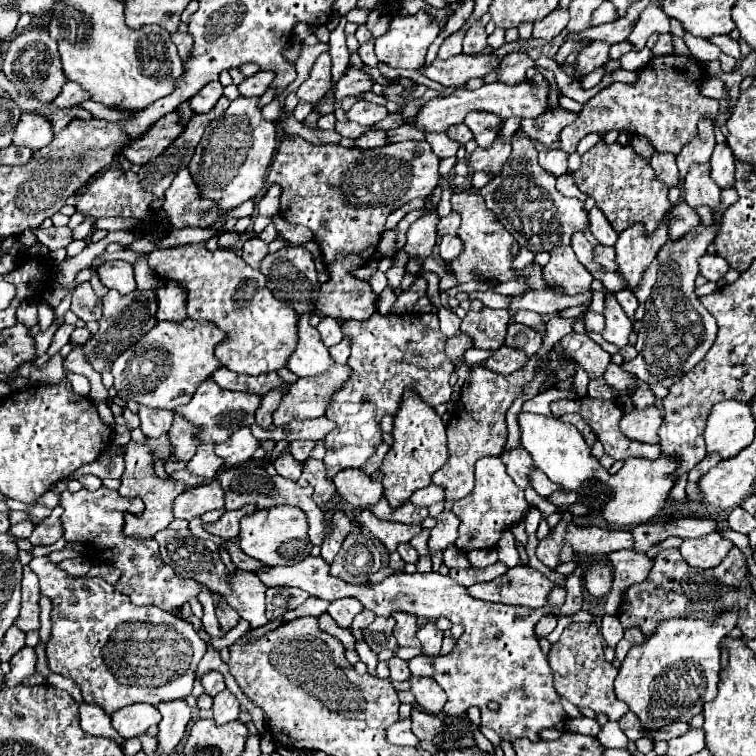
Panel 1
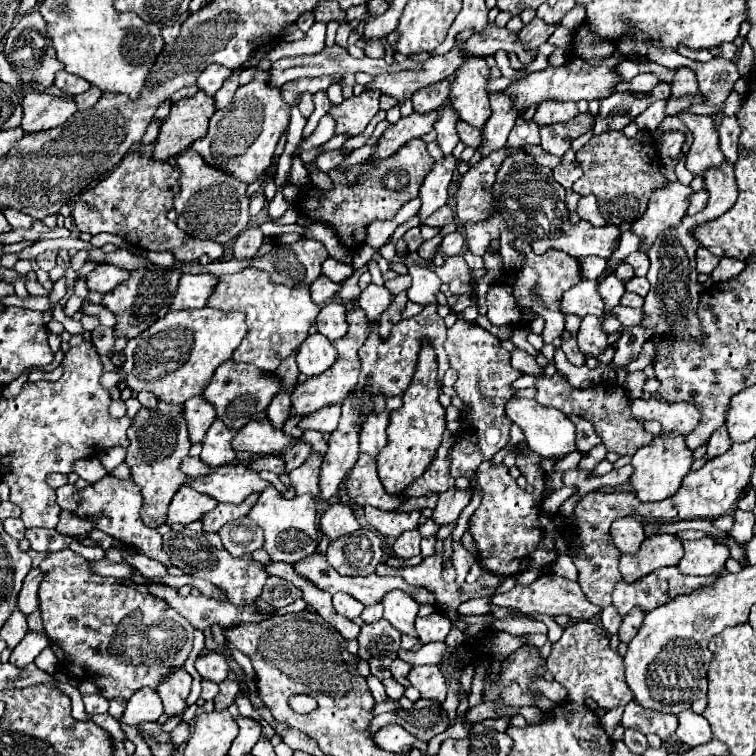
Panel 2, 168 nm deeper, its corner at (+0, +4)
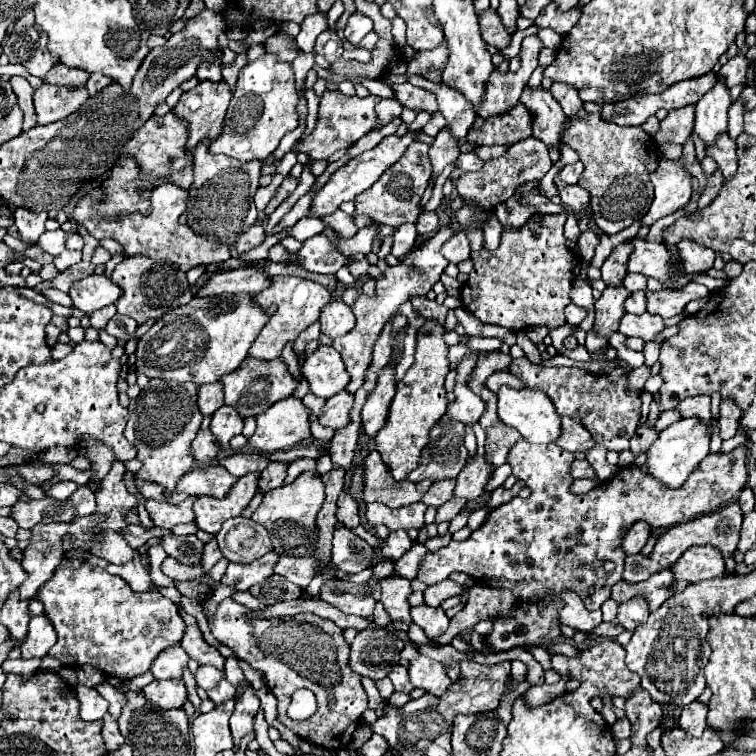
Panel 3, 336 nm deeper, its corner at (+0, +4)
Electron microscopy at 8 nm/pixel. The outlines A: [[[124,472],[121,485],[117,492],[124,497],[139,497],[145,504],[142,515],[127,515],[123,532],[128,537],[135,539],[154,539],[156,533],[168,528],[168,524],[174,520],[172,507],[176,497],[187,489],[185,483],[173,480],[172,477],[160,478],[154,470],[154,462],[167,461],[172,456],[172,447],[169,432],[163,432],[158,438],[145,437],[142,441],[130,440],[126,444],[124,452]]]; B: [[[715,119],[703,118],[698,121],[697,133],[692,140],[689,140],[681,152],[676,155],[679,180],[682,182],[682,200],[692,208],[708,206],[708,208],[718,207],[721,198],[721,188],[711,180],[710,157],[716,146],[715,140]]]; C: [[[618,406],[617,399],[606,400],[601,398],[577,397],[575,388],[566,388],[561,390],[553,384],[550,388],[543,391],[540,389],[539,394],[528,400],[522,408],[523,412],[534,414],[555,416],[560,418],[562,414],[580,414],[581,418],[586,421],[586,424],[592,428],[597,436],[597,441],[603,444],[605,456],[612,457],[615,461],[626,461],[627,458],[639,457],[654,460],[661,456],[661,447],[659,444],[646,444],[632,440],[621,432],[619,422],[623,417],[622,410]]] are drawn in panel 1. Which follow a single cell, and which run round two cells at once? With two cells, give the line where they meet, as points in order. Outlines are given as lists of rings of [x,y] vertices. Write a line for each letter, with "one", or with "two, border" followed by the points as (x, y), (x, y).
A: one
B: two, border (708, 163), (695, 162), (685, 173), (682, 181)
C: two, border (577, 397), (553, 400), (549, 405), (549, 410), (552, 414)

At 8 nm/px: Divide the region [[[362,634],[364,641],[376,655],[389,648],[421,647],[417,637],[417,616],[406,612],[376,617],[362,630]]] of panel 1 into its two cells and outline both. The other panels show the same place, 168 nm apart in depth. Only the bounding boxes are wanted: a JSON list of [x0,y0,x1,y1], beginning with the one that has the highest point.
[[394,612,421,647],[362,616,399,655]]

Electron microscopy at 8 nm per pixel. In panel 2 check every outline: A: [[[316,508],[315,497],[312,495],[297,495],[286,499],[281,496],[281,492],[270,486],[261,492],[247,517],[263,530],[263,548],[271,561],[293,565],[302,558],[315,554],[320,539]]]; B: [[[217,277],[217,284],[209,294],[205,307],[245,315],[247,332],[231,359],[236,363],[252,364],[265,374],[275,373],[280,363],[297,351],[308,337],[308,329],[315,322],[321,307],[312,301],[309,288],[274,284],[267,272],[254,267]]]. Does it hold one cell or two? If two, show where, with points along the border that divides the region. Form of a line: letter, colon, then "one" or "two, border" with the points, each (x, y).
A: one
B: one

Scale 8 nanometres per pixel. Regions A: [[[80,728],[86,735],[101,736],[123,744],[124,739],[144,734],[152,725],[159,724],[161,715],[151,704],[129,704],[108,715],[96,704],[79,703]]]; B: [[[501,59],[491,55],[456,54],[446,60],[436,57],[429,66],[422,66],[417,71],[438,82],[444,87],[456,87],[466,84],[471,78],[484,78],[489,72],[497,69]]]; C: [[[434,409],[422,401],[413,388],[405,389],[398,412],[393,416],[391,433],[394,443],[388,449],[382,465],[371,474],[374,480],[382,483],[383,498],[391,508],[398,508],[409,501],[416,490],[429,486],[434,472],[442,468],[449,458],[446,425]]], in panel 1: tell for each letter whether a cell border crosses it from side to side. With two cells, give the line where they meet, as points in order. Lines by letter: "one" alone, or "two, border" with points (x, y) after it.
A: two, border (110, 715), (111, 726), (123, 739)
B: one
C: one

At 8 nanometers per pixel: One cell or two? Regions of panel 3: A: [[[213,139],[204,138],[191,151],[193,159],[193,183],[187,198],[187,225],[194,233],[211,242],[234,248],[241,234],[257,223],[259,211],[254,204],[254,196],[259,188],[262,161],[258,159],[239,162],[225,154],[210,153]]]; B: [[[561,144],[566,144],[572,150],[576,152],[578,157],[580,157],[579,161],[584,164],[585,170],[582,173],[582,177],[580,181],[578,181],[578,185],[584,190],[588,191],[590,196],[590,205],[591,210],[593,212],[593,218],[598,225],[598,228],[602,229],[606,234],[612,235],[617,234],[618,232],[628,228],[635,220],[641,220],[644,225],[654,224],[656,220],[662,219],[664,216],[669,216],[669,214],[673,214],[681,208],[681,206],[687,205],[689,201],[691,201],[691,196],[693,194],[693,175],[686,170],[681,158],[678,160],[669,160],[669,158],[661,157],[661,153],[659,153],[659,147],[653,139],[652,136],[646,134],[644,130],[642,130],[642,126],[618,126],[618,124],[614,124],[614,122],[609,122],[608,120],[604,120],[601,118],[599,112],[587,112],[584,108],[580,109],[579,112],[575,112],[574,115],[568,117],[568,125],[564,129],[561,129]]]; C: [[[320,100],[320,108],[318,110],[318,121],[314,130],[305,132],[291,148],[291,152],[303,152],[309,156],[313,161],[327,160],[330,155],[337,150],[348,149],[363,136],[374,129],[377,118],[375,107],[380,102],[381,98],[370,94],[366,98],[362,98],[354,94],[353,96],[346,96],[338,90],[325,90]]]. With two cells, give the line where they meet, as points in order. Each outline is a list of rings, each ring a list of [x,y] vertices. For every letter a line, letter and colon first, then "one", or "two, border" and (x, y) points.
A: one
B: two, border (661, 157), (657, 166), (649, 175), (652, 185), (652, 199), (642, 218)
C: one

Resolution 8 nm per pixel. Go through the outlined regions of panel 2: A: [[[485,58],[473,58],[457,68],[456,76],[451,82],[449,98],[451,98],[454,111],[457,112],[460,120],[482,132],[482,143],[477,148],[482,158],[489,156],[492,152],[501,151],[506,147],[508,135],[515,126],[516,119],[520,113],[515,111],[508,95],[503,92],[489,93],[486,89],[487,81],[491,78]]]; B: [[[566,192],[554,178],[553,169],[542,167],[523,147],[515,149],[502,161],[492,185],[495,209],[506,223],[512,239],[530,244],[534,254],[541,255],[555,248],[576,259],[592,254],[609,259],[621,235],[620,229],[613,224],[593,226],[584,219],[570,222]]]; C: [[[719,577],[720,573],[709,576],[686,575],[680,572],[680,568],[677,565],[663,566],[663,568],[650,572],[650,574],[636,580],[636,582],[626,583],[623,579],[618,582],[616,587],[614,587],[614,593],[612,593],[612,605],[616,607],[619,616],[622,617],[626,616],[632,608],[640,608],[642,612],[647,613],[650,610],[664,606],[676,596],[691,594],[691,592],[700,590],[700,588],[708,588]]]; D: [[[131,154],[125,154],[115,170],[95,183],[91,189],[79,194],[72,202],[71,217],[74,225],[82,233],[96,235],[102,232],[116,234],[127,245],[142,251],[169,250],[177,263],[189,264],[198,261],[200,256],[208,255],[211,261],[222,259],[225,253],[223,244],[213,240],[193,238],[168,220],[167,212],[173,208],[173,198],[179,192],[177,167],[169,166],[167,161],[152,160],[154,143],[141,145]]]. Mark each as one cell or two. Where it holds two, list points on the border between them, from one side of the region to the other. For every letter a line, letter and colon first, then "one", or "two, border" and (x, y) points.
A: two, border (489, 93), (490, 115), (481, 130)
B: one
C: one
D: one

